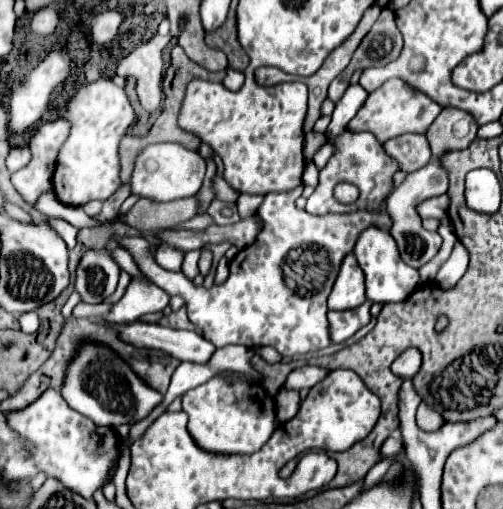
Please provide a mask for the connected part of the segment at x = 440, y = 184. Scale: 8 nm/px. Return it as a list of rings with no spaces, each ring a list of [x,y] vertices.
[[[432,158],[426,166],[422,166],[420,170],[410,172],[404,182],[392,190],[392,194],[386,200],[386,208],[390,212],[390,216],[394,218],[394,224],[389,232],[394,236],[394,240],[398,242],[400,248],[400,256],[404,262],[408,262],[412,268],[420,268],[426,262],[430,262],[440,246],[442,246],[442,236],[438,232],[428,232],[422,228],[420,216],[416,212],[416,204],[434,196],[440,196],[448,192],[448,180],[446,180],[446,170],[442,168],[442,162],[438,162],[438,158]]]

